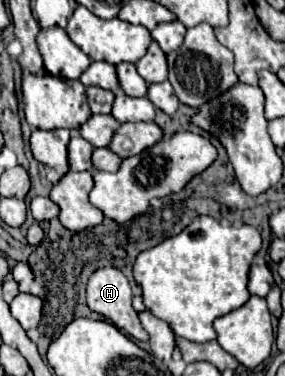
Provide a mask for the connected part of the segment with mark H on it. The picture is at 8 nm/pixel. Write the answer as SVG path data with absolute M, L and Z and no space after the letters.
M108 266L90 274L86 284L86 302L90 310L108 318L134 340L148 342L148 334L132 308L130 282L118 268Z

